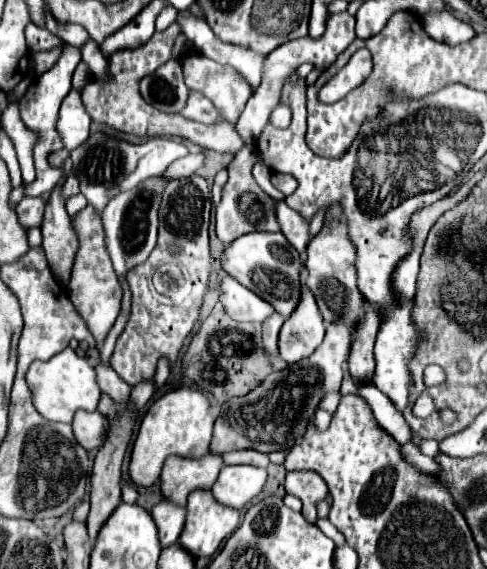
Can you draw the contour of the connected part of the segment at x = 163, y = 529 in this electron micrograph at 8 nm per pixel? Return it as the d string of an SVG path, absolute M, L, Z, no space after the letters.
M162 500L160 504L156 504L150 510L150 514L152 514L152 520L156 522L158 540L160 540L162 548L168 548L174 542L178 542L178 536L182 532L184 518L186 518L184 508L176 506L176 504L168 502L168 500Z

